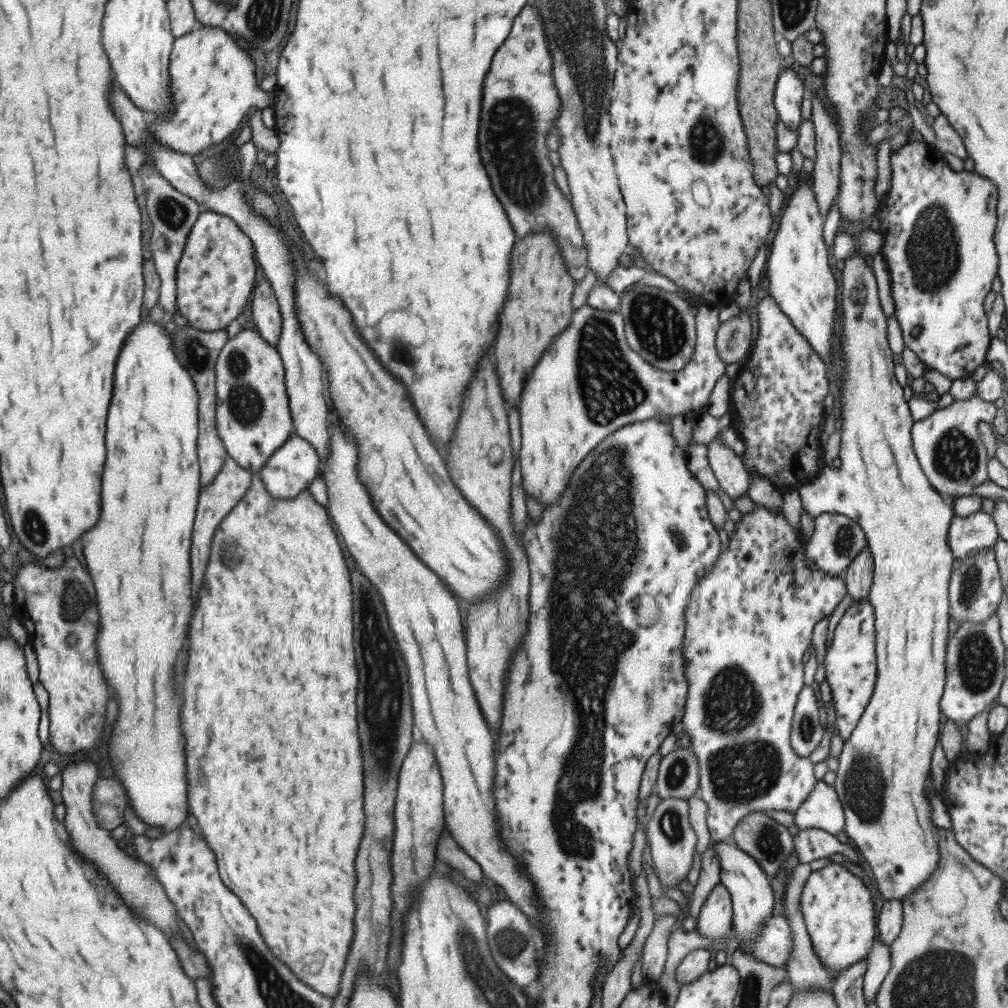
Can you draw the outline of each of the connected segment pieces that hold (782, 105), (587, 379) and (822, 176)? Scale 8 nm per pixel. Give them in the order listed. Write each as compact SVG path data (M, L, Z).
M783 68L778 74L772 103L778 120L790 130L797 130L802 121L799 107L803 98L803 85L790 68Z
M586 305L572 310L569 324L551 339L546 351L527 373L521 387L518 404L520 449L517 460L524 494L533 496L543 507L556 503L579 461L607 434L625 424L651 418L670 420L687 412L703 412L717 379L731 374L733 370L716 353L714 338L721 323L719 312L720 306L699 306L694 316L696 341L693 354L678 371L671 372L655 368L655 365L649 364L629 348L619 311L597 310Z
M819 97L811 100L810 115L814 128L814 158L811 180L819 215L825 218L835 195L838 194L838 173L840 146L836 122L829 114L829 110L821 103Z

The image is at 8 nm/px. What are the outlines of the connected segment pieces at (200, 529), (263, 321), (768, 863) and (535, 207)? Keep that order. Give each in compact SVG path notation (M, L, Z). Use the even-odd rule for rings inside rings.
M231 457L224 458L223 464L216 472L215 478L204 487L200 487L192 533L190 536L190 586L192 588L192 612L196 605L196 594L203 580L204 568L209 556L209 547L213 532L221 519L238 503L238 500L247 492L250 485L251 475L247 469L241 468Z
M265 278L257 283L250 294L251 320L258 335L271 346L278 343L281 334L281 317L275 295L271 293L270 282Z
M756 810L739 820L730 841L752 856L770 879L793 852L792 838L787 827L773 821L767 812Z
M525 5L512 20L507 42L495 50L485 73L479 109L478 153L491 190L501 202L517 239L547 232L559 247L568 275L575 281L588 273L587 251L572 210L553 179L545 135L553 133L558 96L551 76L551 57L534 5Z

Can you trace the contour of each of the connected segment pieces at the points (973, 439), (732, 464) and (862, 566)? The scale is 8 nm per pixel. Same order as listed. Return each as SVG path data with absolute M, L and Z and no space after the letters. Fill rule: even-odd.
M974 392L971 399L954 400L950 405L935 409L927 418L914 421L911 425L909 434L914 455L931 488L944 499L950 501L954 496L972 495L975 486L988 480L986 450L976 426L978 422L990 424L996 410L993 402L981 400Z
M715 435L706 445L707 460L718 486L732 500L746 495L749 476L742 460Z
M864 546L841 574L846 592L853 602L866 598L872 583L873 563L868 548Z

